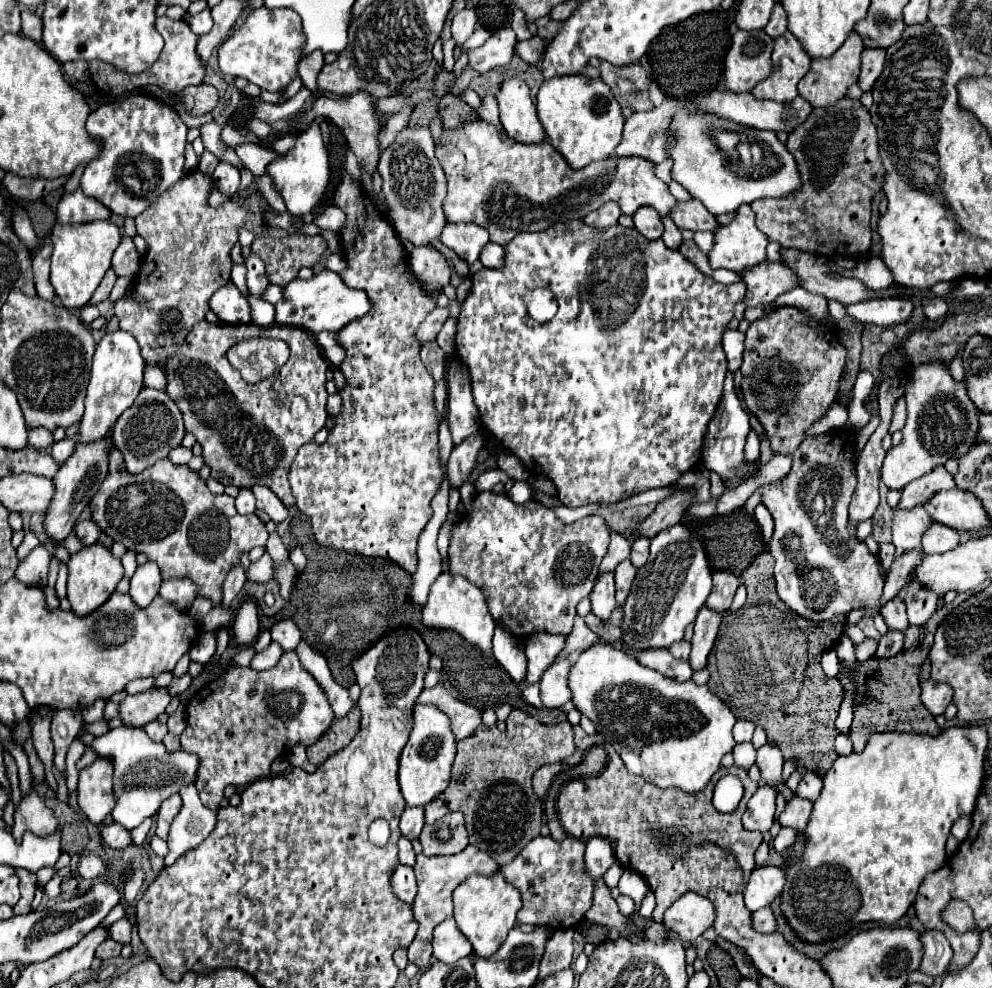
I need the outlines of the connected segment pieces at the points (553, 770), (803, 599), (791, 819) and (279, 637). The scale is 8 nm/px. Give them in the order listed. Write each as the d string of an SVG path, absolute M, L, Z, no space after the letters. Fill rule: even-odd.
M556 762L556 764L546 764L546 766L538 768L538 770L534 772L534 776L532 776L532 786L534 786L534 792L536 792L538 796L544 796L544 794L546 794L546 790L550 788L550 784L552 784L554 776L558 776L558 774L562 772L562 768L564 768L564 764L562 764L562 762Z
M842 428L842 430L836 430L836 432L828 432L828 434L822 434L822 436L812 436L812 438L806 438L794 452L794 462L792 462L792 470L790 474L780 480L780 482L774 482L774 484L768 484L764 490L762 490L762 500L766 504L766 508L772 512L772 518L774 518L774 534L772 534L772 542L770 542L770 554L774 556L776 564L774 564L774 578L776 578L776 588L778 588L778 596L792 608L796 610L800 616L812 620L812 622L826 622L826 620L832 620L834 616L846 616L848 612L852 610L858 610L858 608L866 608L872 616L880 614L880 598L882 598L882 588L884 588L884 576L880 572L880 564L876 560L876 556L868 550L868 546L864 542L856 544L850 534L848 534L848 504L850 504L850 498L852 498L852 492L856 488L856 452L854 452L854 432ZM826 530L834 530L836 532L836 544L830 544L826 542L824 538L824 532ZM844 548L850 548L848 554L844 554Z
M794 796L792 800L788 800L784 812L778 816L778 822L782 826L788 826L788 828L804 830L808 820L810 820L810 812L812 812L812 802Z
M280 620L272 626L272 640L282 646L282 650L294 650L300 642L300 630L292 620Z

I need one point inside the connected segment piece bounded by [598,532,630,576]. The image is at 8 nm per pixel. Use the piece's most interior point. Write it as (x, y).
(619, 550)

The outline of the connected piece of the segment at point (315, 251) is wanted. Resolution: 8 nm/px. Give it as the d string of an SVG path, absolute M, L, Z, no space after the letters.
M268 228L262 236L258 236L252 244L252 250L264 260L266 264L266 276L270 280L270 284L276 286L284 286L288 284L292 278L298 276L298 270L304 266L314 266L322 254L328 250L326 242L322 236L306 236L306 234L290 234L282 228Z

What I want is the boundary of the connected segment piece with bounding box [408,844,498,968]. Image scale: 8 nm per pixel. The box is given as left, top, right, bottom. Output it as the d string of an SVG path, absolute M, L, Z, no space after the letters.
M466 846L462 852L454 854L454 856L424 856L418 854L416 856L416 864L414 864L414 872L418 878L418 896L414 900L414 918L418 922L418 932L416 938L412 940L412 944L408 946L408 960L418 964L418 968L426 968L430 964L432 958L432 930L436 928L436 924L440 924L442 920L452 918L452 890L464 882L470 874L478 872L478 874L492 874L496 872L498 864L490 858L490 854L482 852L476 846Z

